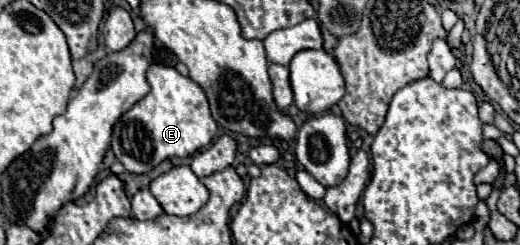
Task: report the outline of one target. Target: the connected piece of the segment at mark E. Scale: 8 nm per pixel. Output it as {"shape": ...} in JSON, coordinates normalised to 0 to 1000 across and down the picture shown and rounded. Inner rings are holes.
{"shape":[[[292,261],[281,294],[288,376],[262,416],[219,514],[215,612],[254,710],[281,710],[319,645],[362,645],[400,596],[415,555],[415,498],[404,473],[396,384],[365,318],[331,269]]]}

